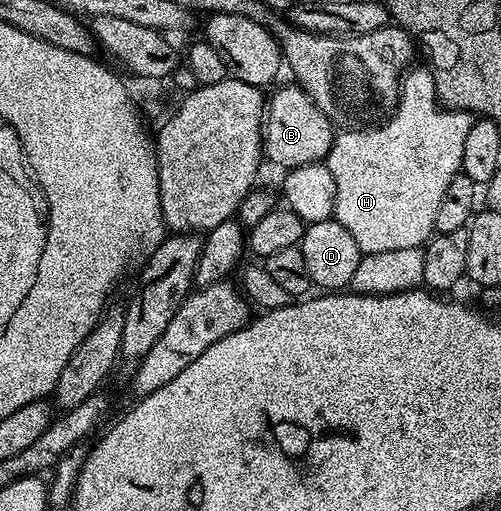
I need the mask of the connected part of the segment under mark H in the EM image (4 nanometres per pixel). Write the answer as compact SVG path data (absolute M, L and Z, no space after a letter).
M413 67L407 71L401 79L400 96L396 103L396 108L392 115L380 125L371 128L348 128L339 131L332 141L331 150L326 159L326 165L330 168L331 175L334 176L335 182L335 210L334 218L348 230L352 235L356 244L358 244L363 255L377 254L378 252L398 251L401 248L423 247L430 237L433 235L436 226L439 201L442 200L443 193L446 192L447 185L456 174L461 173L463 166L462 154L465 152L466 137L470 134L470 128L473 127L475 117L462 110L449 110L440 106L439 98L436 94L437 81L434 80L435 75L429 69Z

